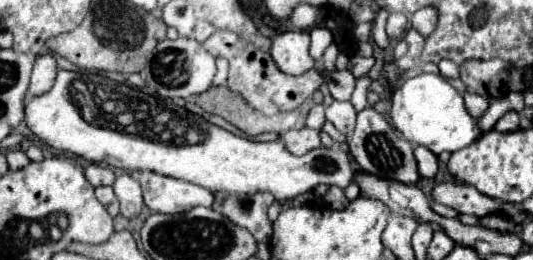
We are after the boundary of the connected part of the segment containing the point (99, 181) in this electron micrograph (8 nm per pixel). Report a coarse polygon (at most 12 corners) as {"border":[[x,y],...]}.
{"border":[[91,163],[85,177],[93,187],[113,185],[111,167]]}

